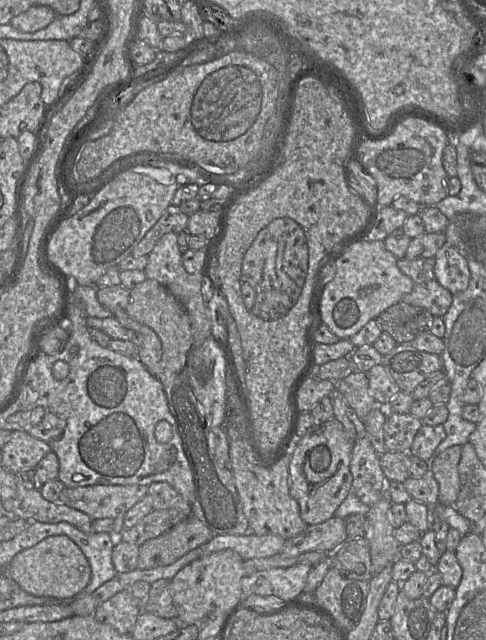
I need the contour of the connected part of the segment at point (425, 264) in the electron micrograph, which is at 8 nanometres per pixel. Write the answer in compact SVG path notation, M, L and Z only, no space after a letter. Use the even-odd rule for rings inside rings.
M402 258L397 266L413 281L413 289L401 301L428 310L434 317L443 317L453 300L452 293L444 288L434 273L435 258L408 260Z

